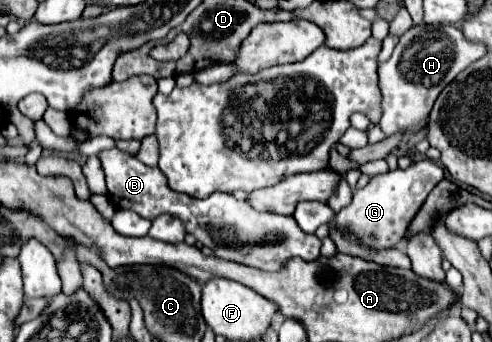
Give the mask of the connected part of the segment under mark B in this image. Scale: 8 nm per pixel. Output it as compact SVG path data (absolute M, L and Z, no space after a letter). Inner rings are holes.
M117 147L101 151L99 161L103 165L109 197L115 207L131 209L149 221L159 215L179 217L185 225L185 231L201 241L205 247L209 247L219 259L265 271L277 271L283 261L291 257L301 257L303 261L313 261L319 257L321 239L317 235L303 233L293 217L257 211L249 207L247 201L239 201L233 195L219 191L211 193L205 199L193 199L185 193L177 193L165 185L165 175L159 167L149 167L141 163L135 155L119 151ZM231 227L235 227L237 243L231 243Z

